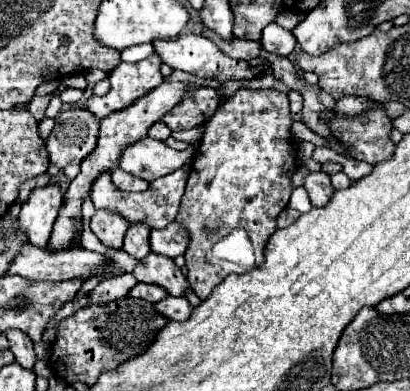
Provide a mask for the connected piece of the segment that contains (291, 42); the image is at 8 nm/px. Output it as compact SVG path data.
M269 23L269 25L263 29L261 45L263 45L263 49L269 51L269 53L285 55L285 57L287 57L287 55L293 53L293 49L295 49L295 45L297 45L297 39L295 39L295 35L293 35L289 29L285 29L285 27L277 25L277 23Z

